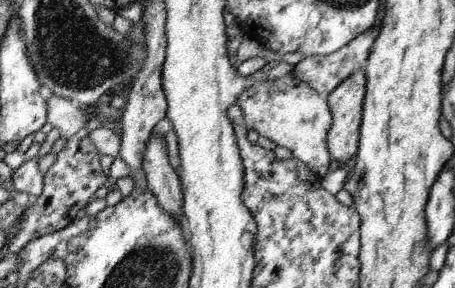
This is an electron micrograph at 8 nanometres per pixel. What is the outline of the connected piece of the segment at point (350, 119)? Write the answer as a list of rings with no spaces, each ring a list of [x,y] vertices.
[[[360,70],[338,85],[326,98],[334,117],[327,134],[331,160],[344,164],[357,153],[366,87],[366,75]]]

